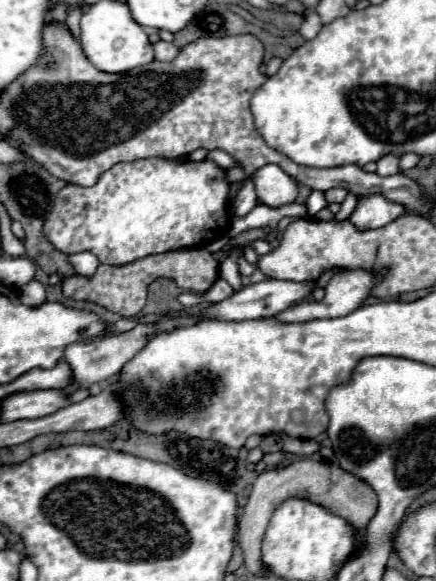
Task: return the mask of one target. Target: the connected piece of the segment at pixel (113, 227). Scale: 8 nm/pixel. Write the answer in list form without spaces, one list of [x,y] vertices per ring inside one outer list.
[[[141,159],[133,163],[117,163],[93,187],[79,187],[79,185],[65,185],[55,205],[45,221],[43,233],[53,243],[55,249],[75,255],[89,251],[101,263],[107,265],[125,265],[135,259],[183,249],[183,247],[201,247],[209,241],[221,237],[229,227],[229,211],[227,211],[227,195],[229,183],[225,179],[225,171],[219,169],[211,161],[173,161],[173,159]]]

